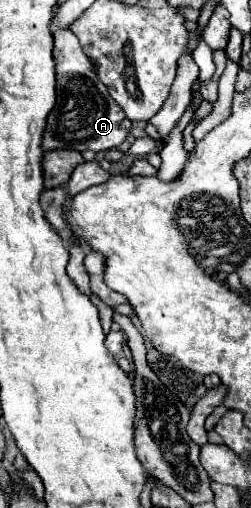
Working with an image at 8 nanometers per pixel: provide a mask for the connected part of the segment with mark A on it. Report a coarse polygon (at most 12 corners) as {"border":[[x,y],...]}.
{"border":[[54,30],[42,150],[110,150],[132,122],[70,30]]}

